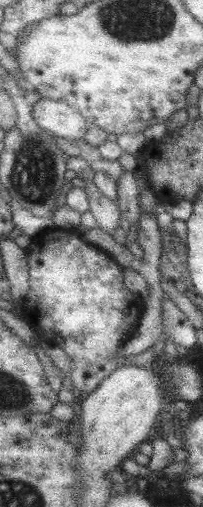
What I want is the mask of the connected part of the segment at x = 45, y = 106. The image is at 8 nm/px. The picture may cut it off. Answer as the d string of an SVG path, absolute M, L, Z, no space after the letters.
M43 98L33 107L33 118L41 128L51 132L55 137L63 137L77 141L86 139L89 123L83 115L65 100Z

